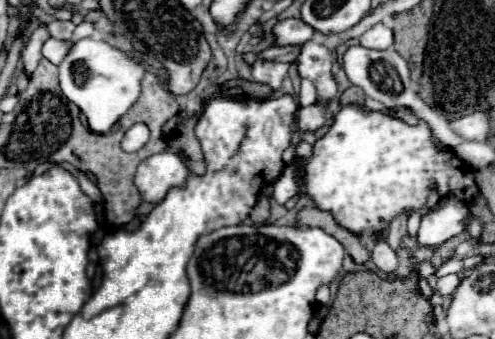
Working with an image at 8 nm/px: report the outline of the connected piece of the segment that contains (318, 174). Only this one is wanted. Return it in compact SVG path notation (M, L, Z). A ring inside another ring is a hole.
M357 104L341 108L335 114L327 134L313 144L313 154L309 158L303 158L299 168L293 164L285 166L285 170L273 184L273 198L285 206L297 194L309 196L315 208L331 212L339 226L367 242L371 238L379 240L385 228L389 228L391 220L395 220L403 210L409 212L421 210L427 204L429 192L433 190L437 192L435 208L441 208L445 200L463 202L461 198L473 200L475 196L479 196L479 186L471 178L473 172L469 172L465 162L451 148L443 146L443 142L435 138L429 124L419 118L417 124L411 126L397 116L397 110L401 108L389 108L387 112L365 110L363 106Z

